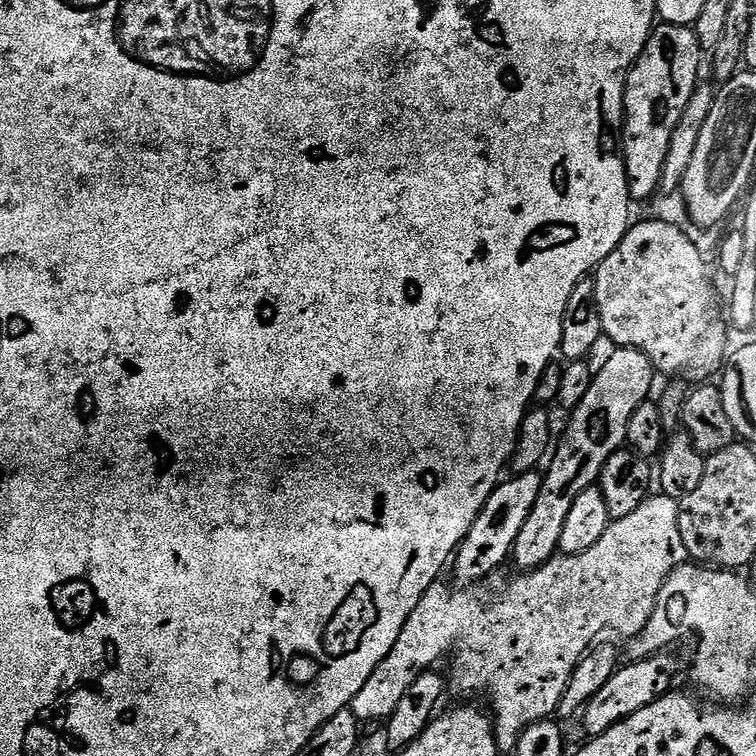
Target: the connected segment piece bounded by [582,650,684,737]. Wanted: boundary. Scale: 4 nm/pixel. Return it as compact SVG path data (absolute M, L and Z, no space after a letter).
M660 650L617 667L610 682L606 682L606 686L602 686L602 690L598 690L598 694L594 694L591 702L584 707L582 721L584 720L584 728L589 737L602 735L606 730L610 730L610 726L630 718L630 714L638 714L642 706L650 706L650 702L673 691L675 684L672 683L675 682L676 675L683 670L684 660L672 651Z

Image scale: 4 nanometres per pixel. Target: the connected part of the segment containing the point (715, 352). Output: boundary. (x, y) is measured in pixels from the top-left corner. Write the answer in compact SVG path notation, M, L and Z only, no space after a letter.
M664 220L633 223L622 242L618 242L616 249L596 269L594 283L594 303L602 318L602 333L613 340L613 345L646 354L659 375L661 372L664 376L672 376L668 378L679 378L684 382L708 382L715 372L717 375L721 371L726 360L724 347L728 344L729 332L722 315L722 304L720 308L716 288L708 277L708 264L699 246L676 225Z

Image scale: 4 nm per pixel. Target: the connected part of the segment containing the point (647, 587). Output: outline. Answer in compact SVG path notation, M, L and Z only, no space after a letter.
M652 494L634 514L611 521L606 534L602 534L590 550L573 556L557 554L533 572L516 574L505 588L491 588L488 582L453 589L447 588L444 582L431 584L418 606L414 606L410 618L406 618L406 626L402 626L394 650L386 654L374 674L370 674L366 686L362 686L352 699L350 711L360 722L383 721L396 711L409 686L423 672L435 669L435 664L452 652L451 691L453 688L464 696L472 696L475 692L488 696L492 703L490 715L496 730L497 749L515 749L520 735L530 725L547 720L555 713L574 666L578 666L584 653L597 643L600 637L596 636L602 635L607 628L620 636L639 637L643 633L668 575L690 560L686 542L682 542L682 530L678 530L679 513L677 501L663 494Z

